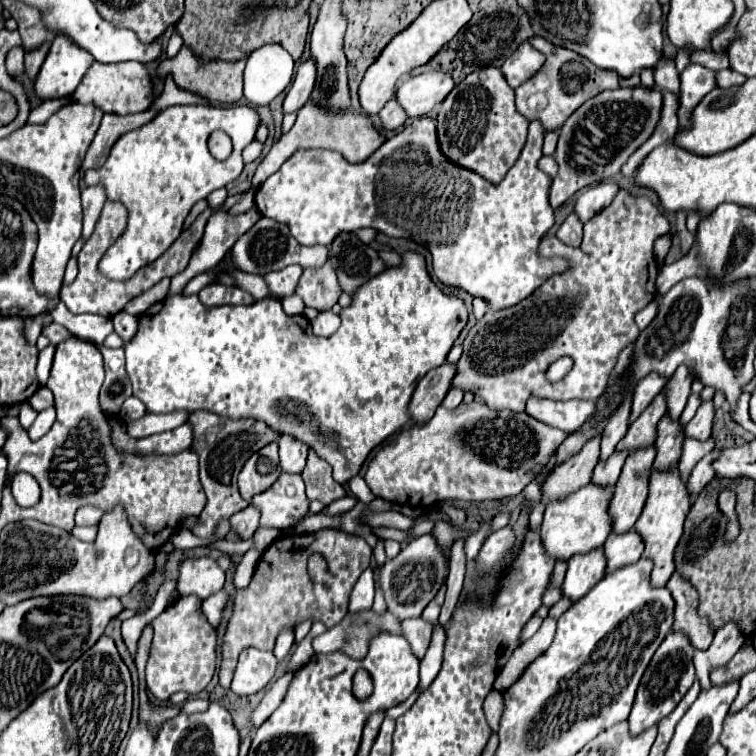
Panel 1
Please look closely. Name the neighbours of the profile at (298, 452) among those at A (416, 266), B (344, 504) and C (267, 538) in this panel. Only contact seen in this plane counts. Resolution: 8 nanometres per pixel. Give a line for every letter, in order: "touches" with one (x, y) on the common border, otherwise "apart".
A: touches (296, 439)
B: apart
C: apart

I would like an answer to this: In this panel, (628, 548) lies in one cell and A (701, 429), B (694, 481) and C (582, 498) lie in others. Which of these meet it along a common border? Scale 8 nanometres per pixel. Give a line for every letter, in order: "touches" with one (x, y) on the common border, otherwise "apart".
A: apart
B: apart
C: touches (605, 540)

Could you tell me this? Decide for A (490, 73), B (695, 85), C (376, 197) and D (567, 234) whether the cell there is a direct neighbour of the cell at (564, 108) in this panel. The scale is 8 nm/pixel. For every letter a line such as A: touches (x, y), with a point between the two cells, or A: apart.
A: touches (518, 110)
B: apart
C: touches (540, 122)
D: apart

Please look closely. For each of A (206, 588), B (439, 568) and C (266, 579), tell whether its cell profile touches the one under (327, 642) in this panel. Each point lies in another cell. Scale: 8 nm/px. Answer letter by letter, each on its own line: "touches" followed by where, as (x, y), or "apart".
A: apart
B: touches (393, 614)
C: touches (338, 623)

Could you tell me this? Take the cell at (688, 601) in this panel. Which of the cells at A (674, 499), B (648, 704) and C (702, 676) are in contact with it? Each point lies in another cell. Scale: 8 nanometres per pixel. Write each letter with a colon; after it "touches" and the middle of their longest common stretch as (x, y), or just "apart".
A: touches (669, 578)
B: touches (685, 635)
C: touches (708, 645)

